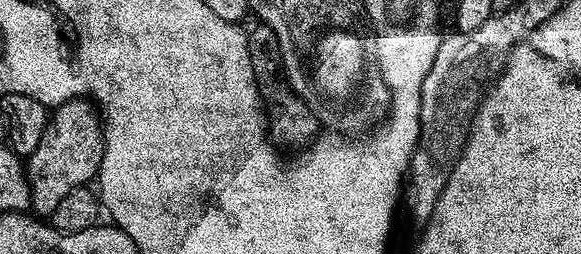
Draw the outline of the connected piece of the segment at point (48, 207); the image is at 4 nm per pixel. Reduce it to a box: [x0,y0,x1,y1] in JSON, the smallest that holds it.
[28,99,106,217]

